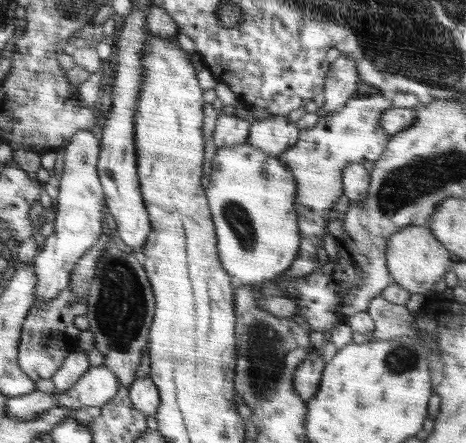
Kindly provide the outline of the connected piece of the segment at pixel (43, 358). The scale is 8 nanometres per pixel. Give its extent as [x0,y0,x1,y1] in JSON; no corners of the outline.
[18,284,88,382]

